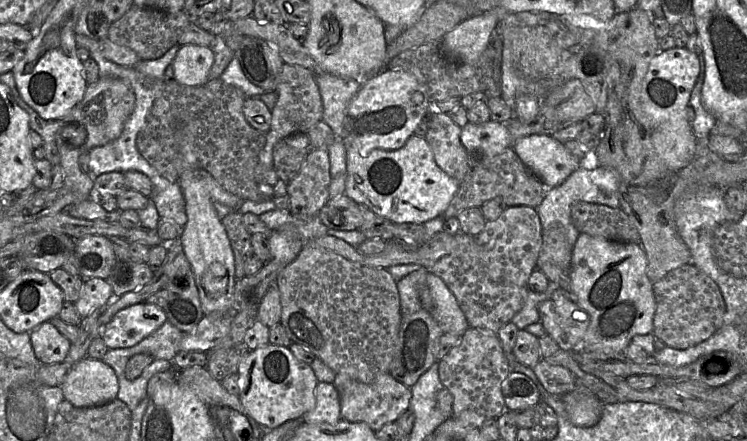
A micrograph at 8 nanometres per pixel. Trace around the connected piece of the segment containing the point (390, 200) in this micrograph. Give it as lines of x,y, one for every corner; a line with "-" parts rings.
414,134
400,149
373,149
366,156
362,156
348,140
342,141
347,162
345,194
393,223
424,224
442,216
459,188
459,182
437,165
423,137

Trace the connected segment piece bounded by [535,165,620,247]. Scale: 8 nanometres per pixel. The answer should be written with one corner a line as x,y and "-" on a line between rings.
601,165
593,169
580,167
561,184
549,189
546,188
543,201
537,208
535,208
541,221
542,228
545,230
548,229
549,226
562,226
565,230
569,244
574,247
580,233
572,224
571,206
576,202
583,201
602,204
611,208
619,208
619,184
619,174
612,168

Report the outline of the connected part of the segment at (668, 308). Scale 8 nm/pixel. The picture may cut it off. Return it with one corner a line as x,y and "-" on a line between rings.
692,262
667,273
653,284
656,311
652,334
666,346
684,350
717,332
723,324
726,305
716,282

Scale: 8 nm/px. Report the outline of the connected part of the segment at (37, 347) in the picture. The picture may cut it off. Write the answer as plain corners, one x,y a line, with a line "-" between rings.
44,322
31,330
30,341
37,359
45,365
65,362
72,345
49,322

